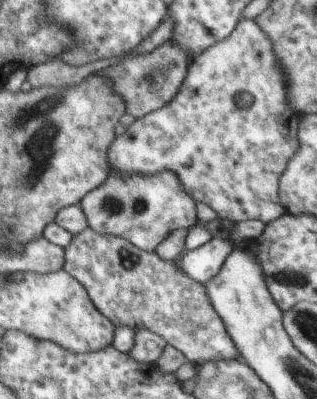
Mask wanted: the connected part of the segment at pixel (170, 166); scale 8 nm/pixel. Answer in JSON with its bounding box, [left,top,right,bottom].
[109,18,301,224]

